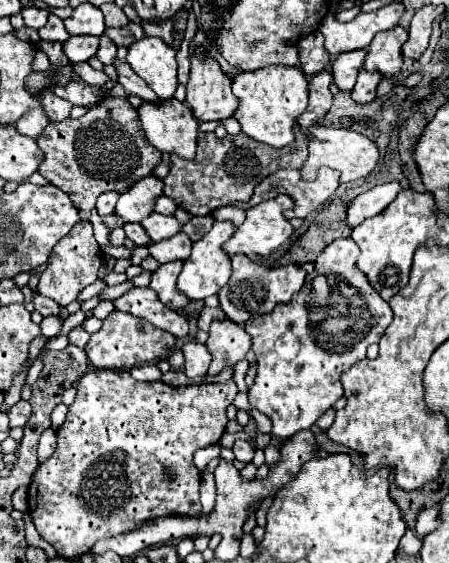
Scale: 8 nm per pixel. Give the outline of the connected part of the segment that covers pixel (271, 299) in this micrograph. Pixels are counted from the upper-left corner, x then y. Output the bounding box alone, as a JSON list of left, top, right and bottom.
[218,255,306,325]

